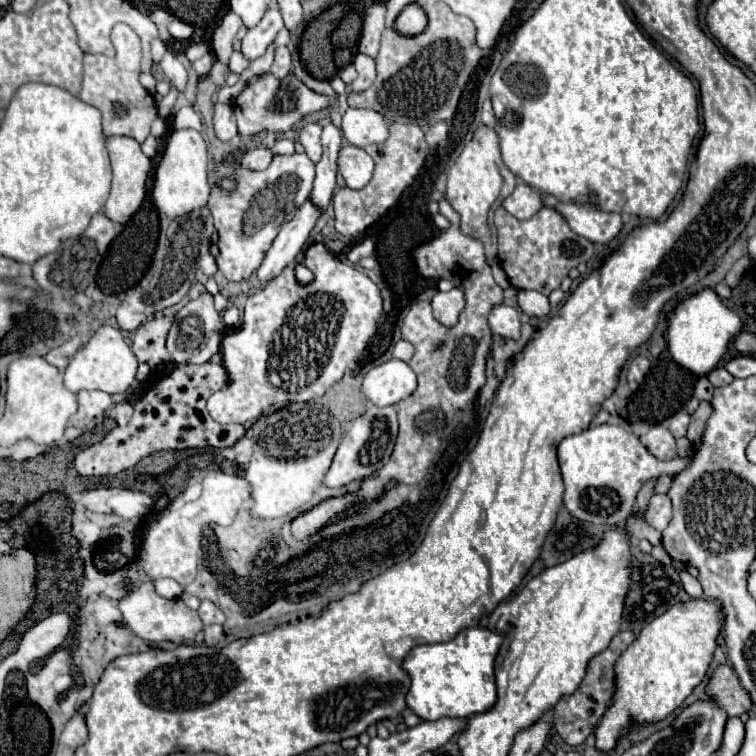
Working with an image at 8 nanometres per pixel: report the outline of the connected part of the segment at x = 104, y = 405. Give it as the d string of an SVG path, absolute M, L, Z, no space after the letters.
M80 391L78 393L78 411L72 417L76 427L84 427L96 415L102 415L112 405L112 397L102 391Z

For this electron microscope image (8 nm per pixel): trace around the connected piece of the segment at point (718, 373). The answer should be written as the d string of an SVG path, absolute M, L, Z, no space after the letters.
M718 367L718 369L714 369L714 371L708 373L708 379L710 379L710 383L712 383L714 387L722 387L722 385L732 383L734 377L732 377L724 367Z

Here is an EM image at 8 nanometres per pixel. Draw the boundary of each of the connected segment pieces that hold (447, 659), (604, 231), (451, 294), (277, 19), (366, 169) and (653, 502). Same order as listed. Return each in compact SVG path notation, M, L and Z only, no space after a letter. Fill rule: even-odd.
M472 627L460 631L448 643L414 647L402 663L402 669L410 677L406 705L422 721L438 721L440 717L472 717L488 711L496 703L494 659L500 643L502 635L484 627Z
M542 193L544 201L558 209L568 225L582 237L590 239L592 243L610 243L612 239L618 237L618 233L622 231L622 219L618 213L604 213L592 205L576 205L576 203L562 203L552 195Z
M450 289L448 293L436 293L432 299L432 309L434 309L434 317L444 323L444 325L454 325L458 321L458 315L462 311L462 307L466 305L464 293L462 289Z
M270 7L266 11L266 15L262 17L262 21L248 29L246 37L242 39L242 53L248 57L248 59L258 59L260 55L264 55L266 47L274 41L276 33L284 27L284 21L282 21L282 13L278 7Z
M346 145L338 155L338 171L342 173L348 187L362 189L374 175L374 159L370 159L364 149Z
M654 495L648 503L648 513L646 513L646 519L650 521L650 525L654 525L658 531L662 531L668 523L670 515L672 515L670 499L666 495ZM658 513L666 513L666 519L662 519L662 515L658 515Z

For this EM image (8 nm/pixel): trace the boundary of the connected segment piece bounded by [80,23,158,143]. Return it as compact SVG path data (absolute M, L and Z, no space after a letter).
M124 23L114 25L112 43L116 61L84 61L84 79L80 99L94 105L102 113L102 129L106 135L128 135L138 143L150 135L150 125L158 117L154 97L140 85L140 39Z

